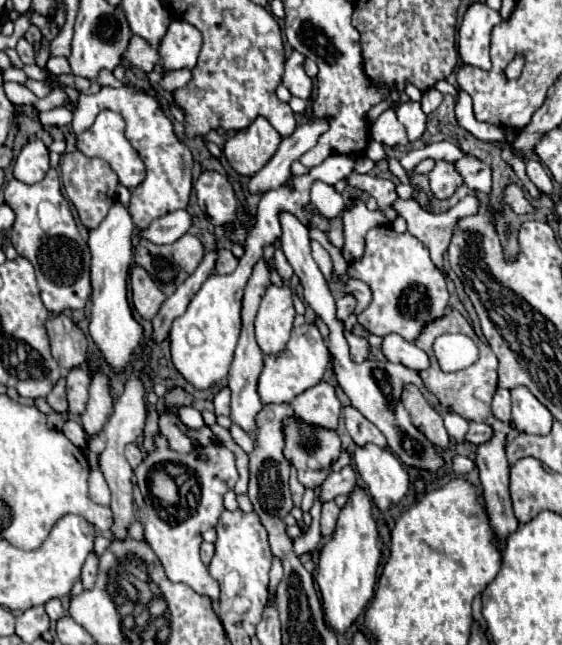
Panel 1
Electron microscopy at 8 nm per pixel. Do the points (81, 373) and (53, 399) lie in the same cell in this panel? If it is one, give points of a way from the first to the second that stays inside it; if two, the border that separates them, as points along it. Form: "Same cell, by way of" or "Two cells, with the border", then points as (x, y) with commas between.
Two cells, with the border (64, 376), (67, 380), (66, 390), (69, 413)

